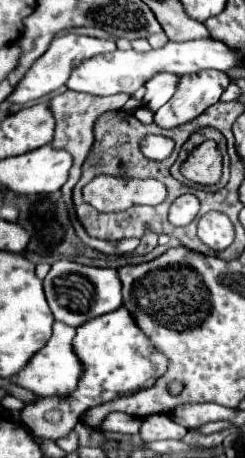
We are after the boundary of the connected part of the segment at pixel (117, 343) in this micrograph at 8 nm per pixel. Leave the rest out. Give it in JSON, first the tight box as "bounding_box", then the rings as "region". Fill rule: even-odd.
{"bounding_box":[21,306,168,440],"region":[[[123,306],[79,326],[75,336],[75,352],[85,366],[85,374],[77,390],[63,398],[39,398],[35,404],[21,410],[21,422],[33,436],[51,440],[67,436],[83,410],[145,388],[149,380],[162,376],[168,367],[166,357],[150,343]]]}

